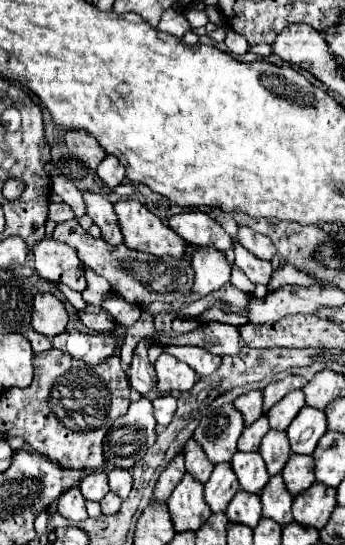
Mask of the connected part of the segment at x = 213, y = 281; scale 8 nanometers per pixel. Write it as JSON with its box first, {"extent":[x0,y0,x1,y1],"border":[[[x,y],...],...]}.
{"extent":[193,248,231,300],"border":[[[199,248],[193,252],[193,268],[195,268],[195,284],[193,292],[195,300],[203,298],[205,294],[219,290],[231,276],[231,264],[227,262],[225,254],[215,248]]]}

